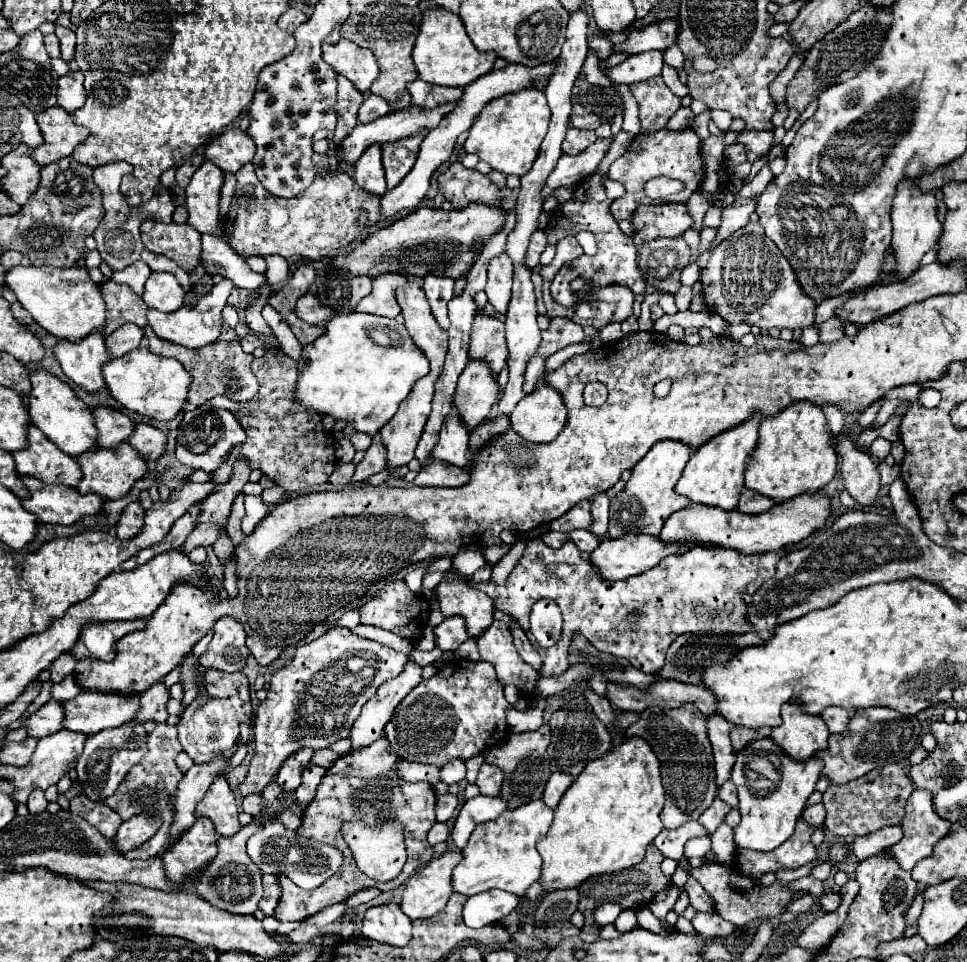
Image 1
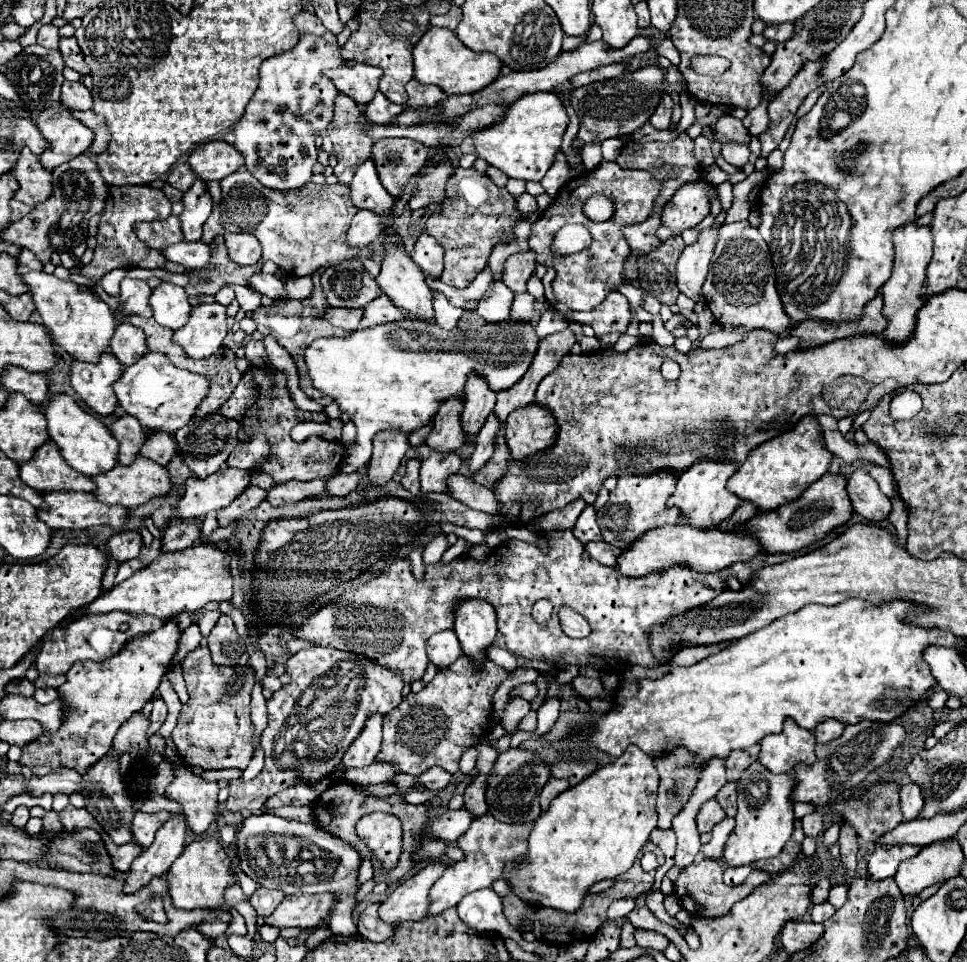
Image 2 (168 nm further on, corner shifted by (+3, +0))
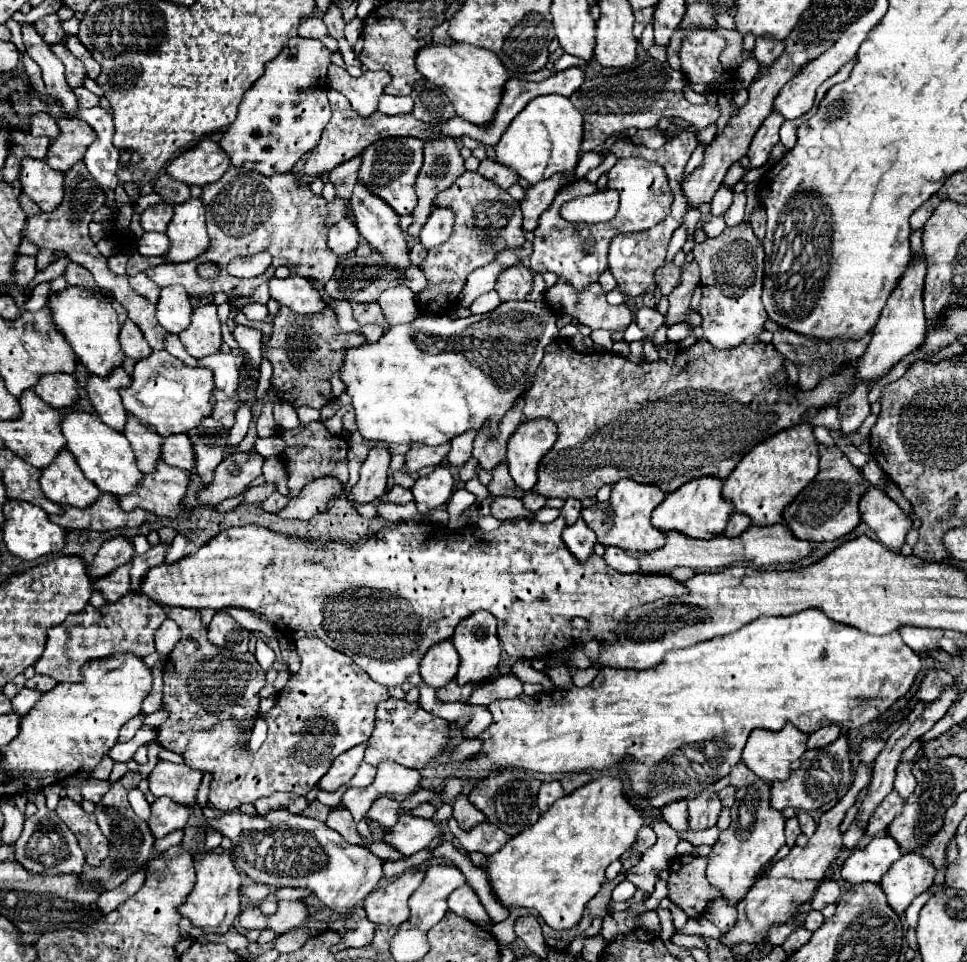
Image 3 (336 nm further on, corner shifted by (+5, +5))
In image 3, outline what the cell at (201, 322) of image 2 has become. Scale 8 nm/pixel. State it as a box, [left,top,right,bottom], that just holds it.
[178,303,222,359]

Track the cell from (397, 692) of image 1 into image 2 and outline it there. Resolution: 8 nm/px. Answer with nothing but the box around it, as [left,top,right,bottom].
[340,714,382,768]

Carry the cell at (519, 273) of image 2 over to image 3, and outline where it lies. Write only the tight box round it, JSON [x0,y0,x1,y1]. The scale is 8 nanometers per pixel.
[496,263,532,301]

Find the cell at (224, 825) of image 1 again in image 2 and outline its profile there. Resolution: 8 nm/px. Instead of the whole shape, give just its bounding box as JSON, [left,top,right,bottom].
[164,760,220,836]

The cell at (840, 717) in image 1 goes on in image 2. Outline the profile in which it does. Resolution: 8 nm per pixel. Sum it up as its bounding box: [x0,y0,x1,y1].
[814,720,844,744]

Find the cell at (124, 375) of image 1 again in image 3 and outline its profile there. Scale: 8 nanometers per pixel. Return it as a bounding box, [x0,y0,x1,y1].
[120,351,214,437]

